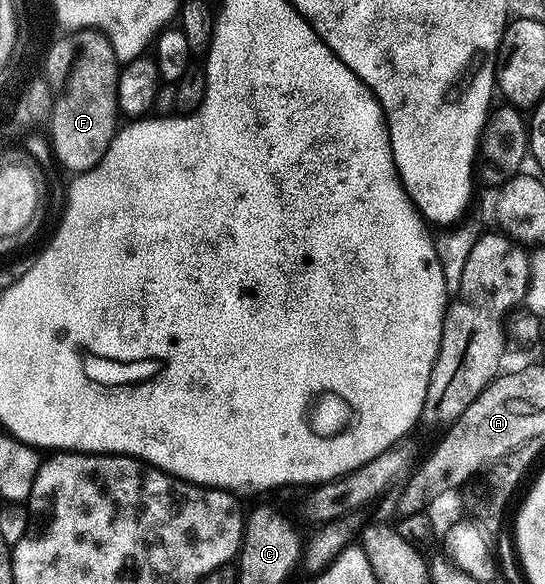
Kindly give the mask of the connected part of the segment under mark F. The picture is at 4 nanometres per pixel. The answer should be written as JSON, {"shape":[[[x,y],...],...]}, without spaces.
{"shape":[[[79,30],[76,34],[69,35],[70,40],[56,45],[54,53],[50,57],[50,71],[52,81],[59,89],[59,101],[56,102],[56,110],[53,112],[53,123],[49,128],[49,144],[54,150],[54,160],[65,168],[72,169],[72,174],[84,173],[91,169],[105,155],[109,143],[121,125],[119,100],[117,99],[117,83],[121,63],[117,55],[111,57],[111,50],[102,38],[95,37],[93,32]]]}

